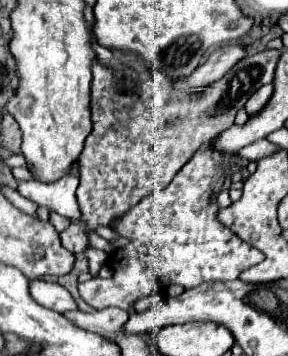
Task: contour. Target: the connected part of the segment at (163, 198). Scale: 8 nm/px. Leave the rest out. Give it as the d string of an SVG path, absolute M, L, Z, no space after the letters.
M216 138L200 146L164 190L148 194L148 198L112 224L130 244L108 256L108 266L114 270L112 278L92 278L90 282L78 284L86 304L96 310L118 306L132 312L132 304L142 296L150 296L154 290L164 292L170 284L194 288L210 280L236 280L244 268L264 258L264 254L248 246L216 218L220 210L216 196L222 190L222 182L228 178L232 160L228 154L212 150L214 140Z

